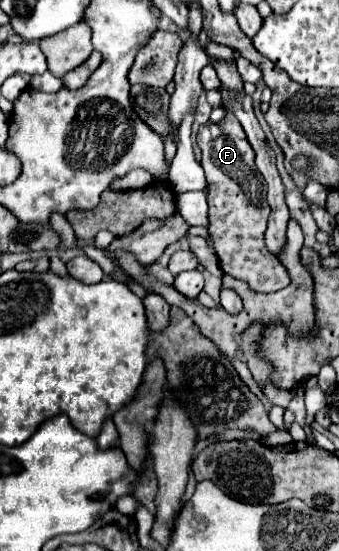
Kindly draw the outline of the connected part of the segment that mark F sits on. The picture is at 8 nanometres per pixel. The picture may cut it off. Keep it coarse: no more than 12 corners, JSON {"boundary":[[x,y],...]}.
{"boundary":[[227,107],[197,133],[223,273],[257,293],[289,273],[265,247],[267,187]]}

